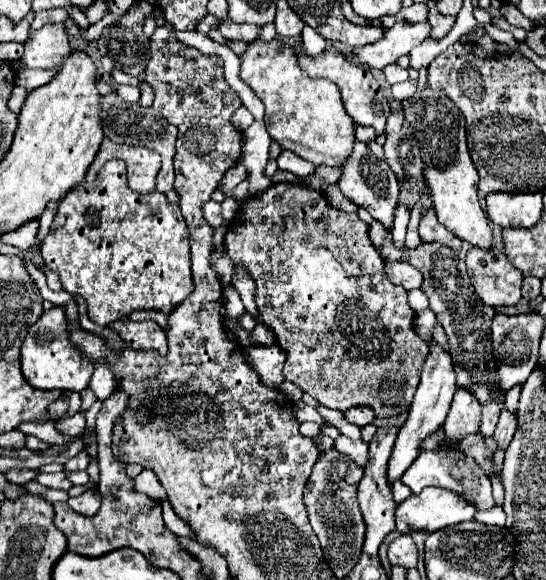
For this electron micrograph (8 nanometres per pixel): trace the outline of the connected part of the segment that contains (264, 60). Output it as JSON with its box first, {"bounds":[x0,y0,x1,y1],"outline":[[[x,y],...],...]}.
{"bounds":[241,40,357,168],"outline":[[[255,40],[255,42],[251,42],[249,50],[241,56],[241,80],[265,104],[267,132],[283,150],[289,150],[315,166],[331,166],[331,168],[343,166],[343,162],[351,156],[357,124],[345,112],[343,102],[341,102],[341,94],[337,92],[337,86],[329,80],[309,78],[305,72],[301,72],[297,58],[293,56],[293,50],[287,44],[283,44],[281,40],[271,40],[271,42]]]}

